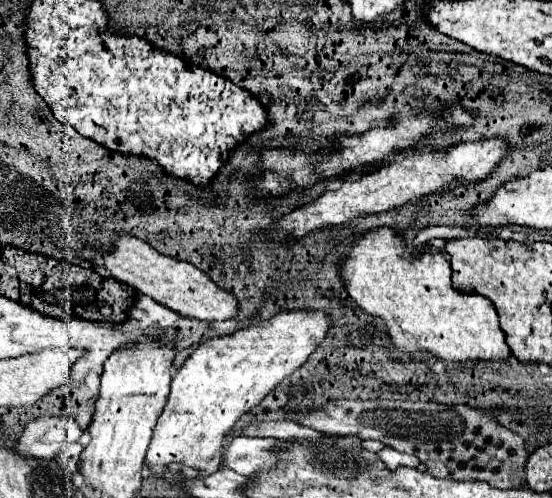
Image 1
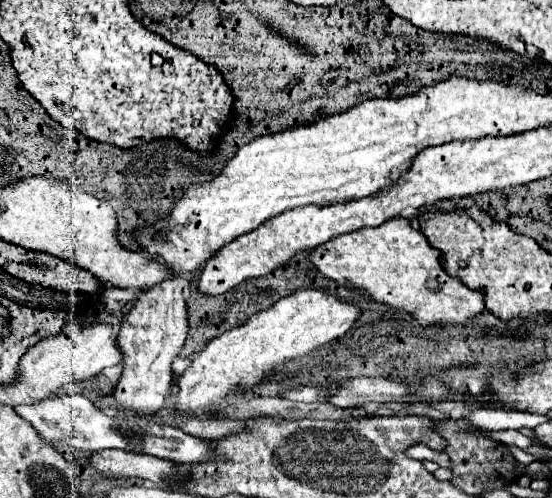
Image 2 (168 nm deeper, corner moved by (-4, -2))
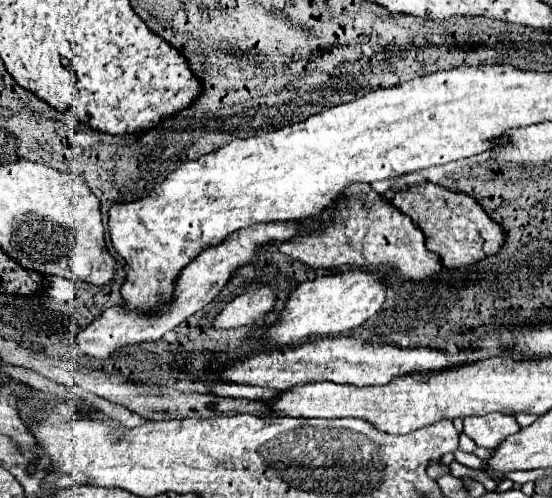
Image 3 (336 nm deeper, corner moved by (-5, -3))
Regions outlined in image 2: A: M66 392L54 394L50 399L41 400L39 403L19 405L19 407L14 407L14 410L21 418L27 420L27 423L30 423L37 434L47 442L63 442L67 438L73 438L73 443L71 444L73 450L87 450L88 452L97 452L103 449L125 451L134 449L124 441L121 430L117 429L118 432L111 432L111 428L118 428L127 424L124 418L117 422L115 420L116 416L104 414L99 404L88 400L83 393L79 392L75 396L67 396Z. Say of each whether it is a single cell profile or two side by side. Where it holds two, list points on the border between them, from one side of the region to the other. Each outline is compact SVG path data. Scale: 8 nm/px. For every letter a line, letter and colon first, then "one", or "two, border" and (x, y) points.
A: one

